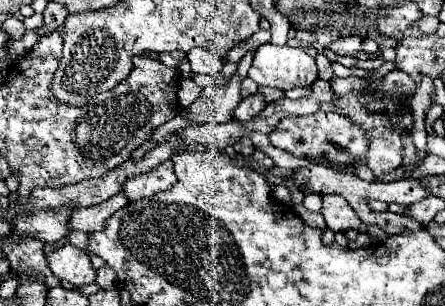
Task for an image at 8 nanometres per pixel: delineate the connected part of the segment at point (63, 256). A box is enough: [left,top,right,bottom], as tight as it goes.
[47,244,95,286]

